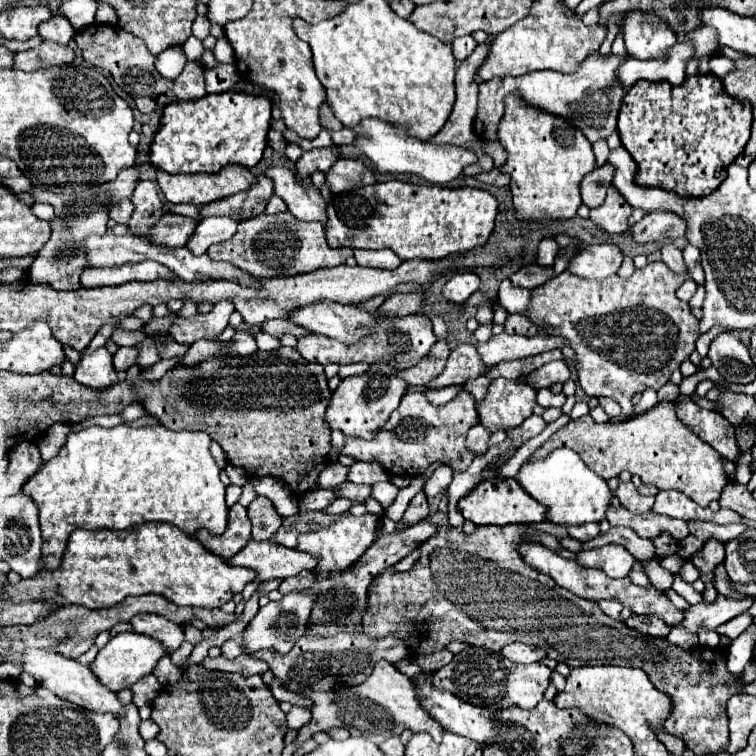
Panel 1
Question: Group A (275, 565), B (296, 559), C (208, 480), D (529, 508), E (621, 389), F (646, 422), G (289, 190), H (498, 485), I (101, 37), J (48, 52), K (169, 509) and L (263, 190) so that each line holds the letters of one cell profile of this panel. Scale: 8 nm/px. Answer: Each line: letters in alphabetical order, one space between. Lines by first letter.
A B
C K
D H
E
F
G
I
J
L

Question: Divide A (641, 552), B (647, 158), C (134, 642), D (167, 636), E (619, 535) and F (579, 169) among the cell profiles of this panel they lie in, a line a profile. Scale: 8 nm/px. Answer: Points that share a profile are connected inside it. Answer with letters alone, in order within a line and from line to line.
A E
B
C
D
F

